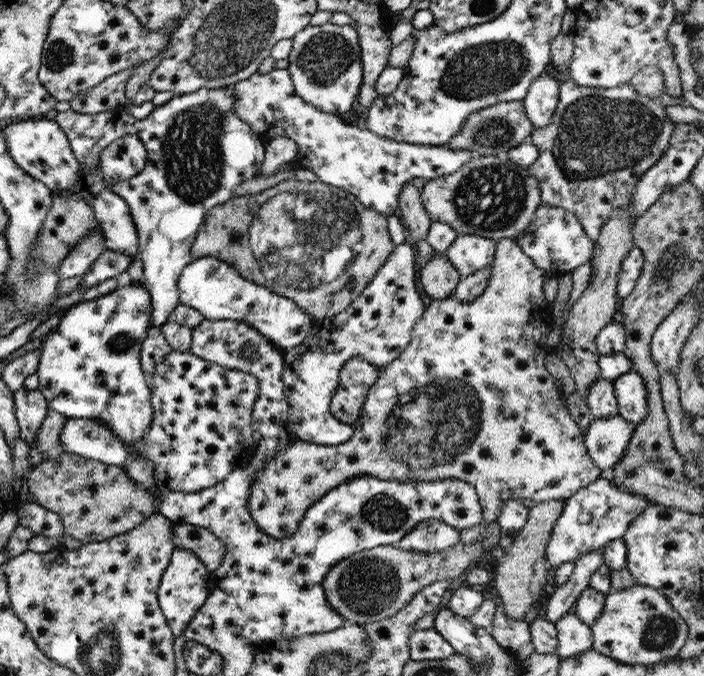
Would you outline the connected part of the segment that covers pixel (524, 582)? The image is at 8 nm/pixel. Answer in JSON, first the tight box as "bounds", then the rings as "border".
{"bounds":[493,499,565,618],"border":[[[561,499],[536,503],[529,508],[526,524],[516,536],[507,541],[502,557],[493,566],[496,575],[494,592],[502,599],[504,614],[509,618],[522,618],[544,592],[545,586],[549,585],[546,550],[552,529],[558,524],[564,506],[565,502]]]}

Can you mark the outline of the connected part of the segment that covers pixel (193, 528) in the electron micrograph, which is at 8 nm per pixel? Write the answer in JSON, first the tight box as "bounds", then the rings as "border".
{"bounds":[171,523,226,572],"border":[[[174,523],[171,526],[175,548],[183,548],[195,554],[207,569],[216,572],[223,561],[226,547],[207,528],[195,524]]]}

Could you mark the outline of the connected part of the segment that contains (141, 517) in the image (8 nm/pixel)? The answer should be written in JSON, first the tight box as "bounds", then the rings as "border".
{"bounds":[24,453,156,543],"border":[[[62,453],[58,458],[43,459],[26,475],[24,481],[29,487],[29,493],[32,493],[35,503],[58,514],[66,534],[70,534],[83,543],[110,540],[140,526],[147,518],[156,513],[150,494],[136,485],[125,470],[119,466],[106,465],[105,462],[84,458],[78,454]]]}

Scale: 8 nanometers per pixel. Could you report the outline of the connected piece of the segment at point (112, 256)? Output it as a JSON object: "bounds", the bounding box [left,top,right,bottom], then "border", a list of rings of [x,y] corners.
{"bounds":[80,248,132,290],"border":[[[106,248],[95,260],[90,271],[84,275],[80,287],[85,286],[87,290],[91,286],[96,286],[103,280],[118,277],[122,272],[126,272],[132,260],[132,258],[123,252],[114,252]]]}

